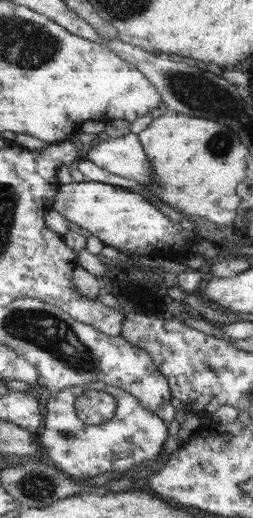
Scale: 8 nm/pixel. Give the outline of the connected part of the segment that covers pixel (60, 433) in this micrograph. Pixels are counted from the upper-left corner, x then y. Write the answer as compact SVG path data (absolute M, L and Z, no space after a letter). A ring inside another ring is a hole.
M102 381L75 385L59 393L51 392L44 412L44 431L39 437L41 445L61 471L86 482L90 482L90 478L101 473L125 471L141 465L143 461L155 459L161 453L165 441L169 439L168 423L162 417L142 407L141 402L133 394L123 391L122 387L113 387ZM93 388L107 391L117 400L115 417L101 425L84 422L76 412L75 402Z

